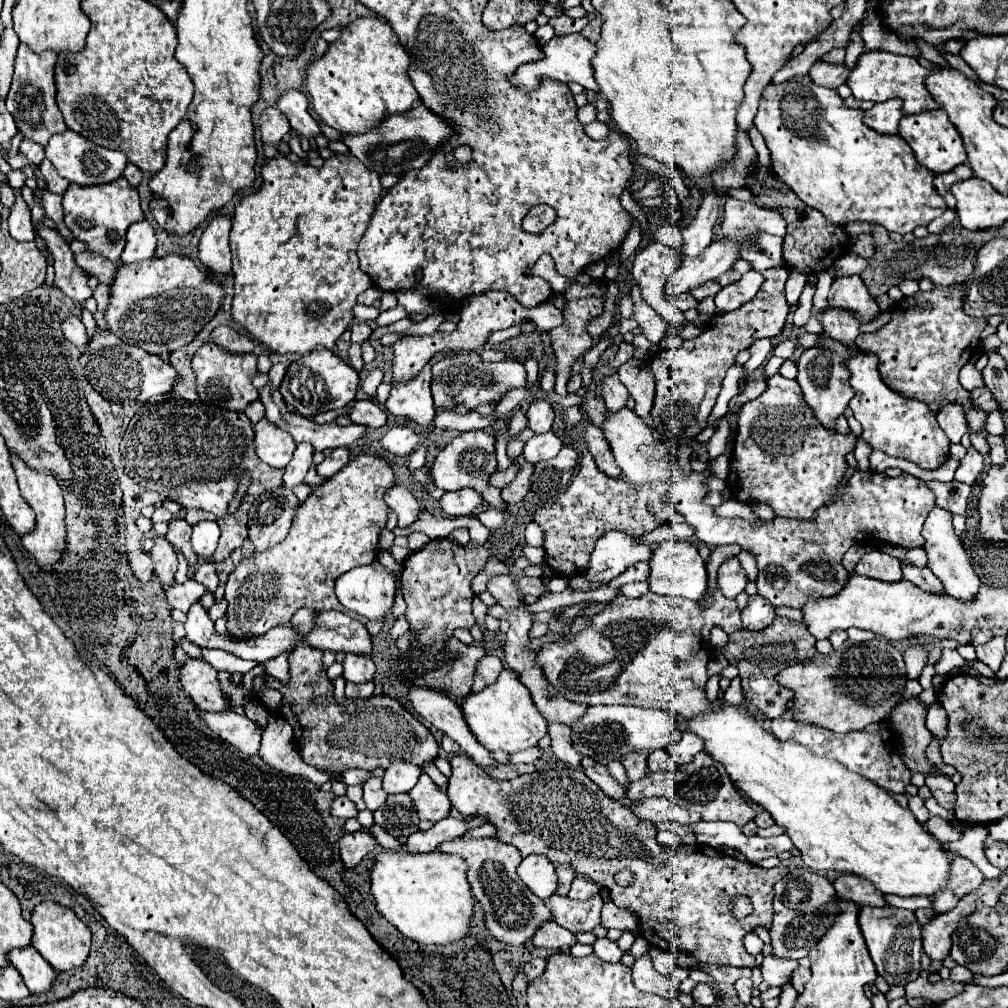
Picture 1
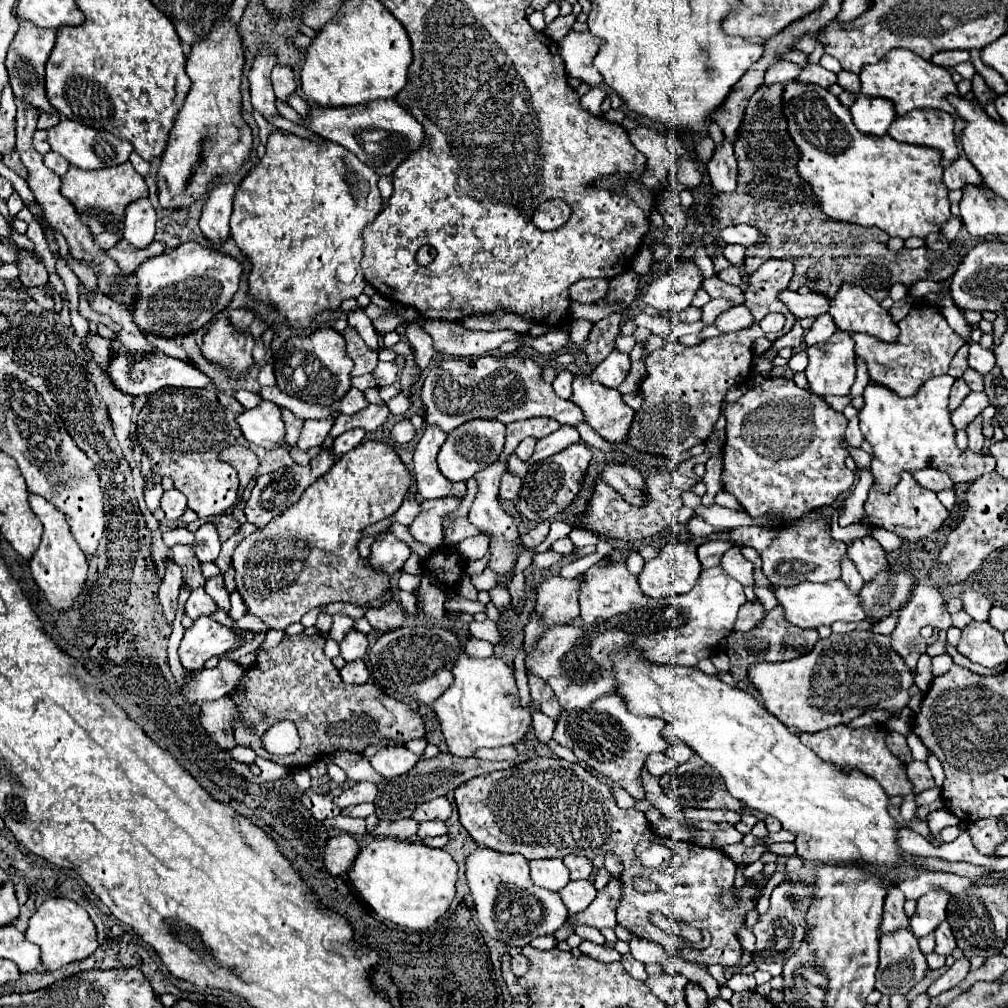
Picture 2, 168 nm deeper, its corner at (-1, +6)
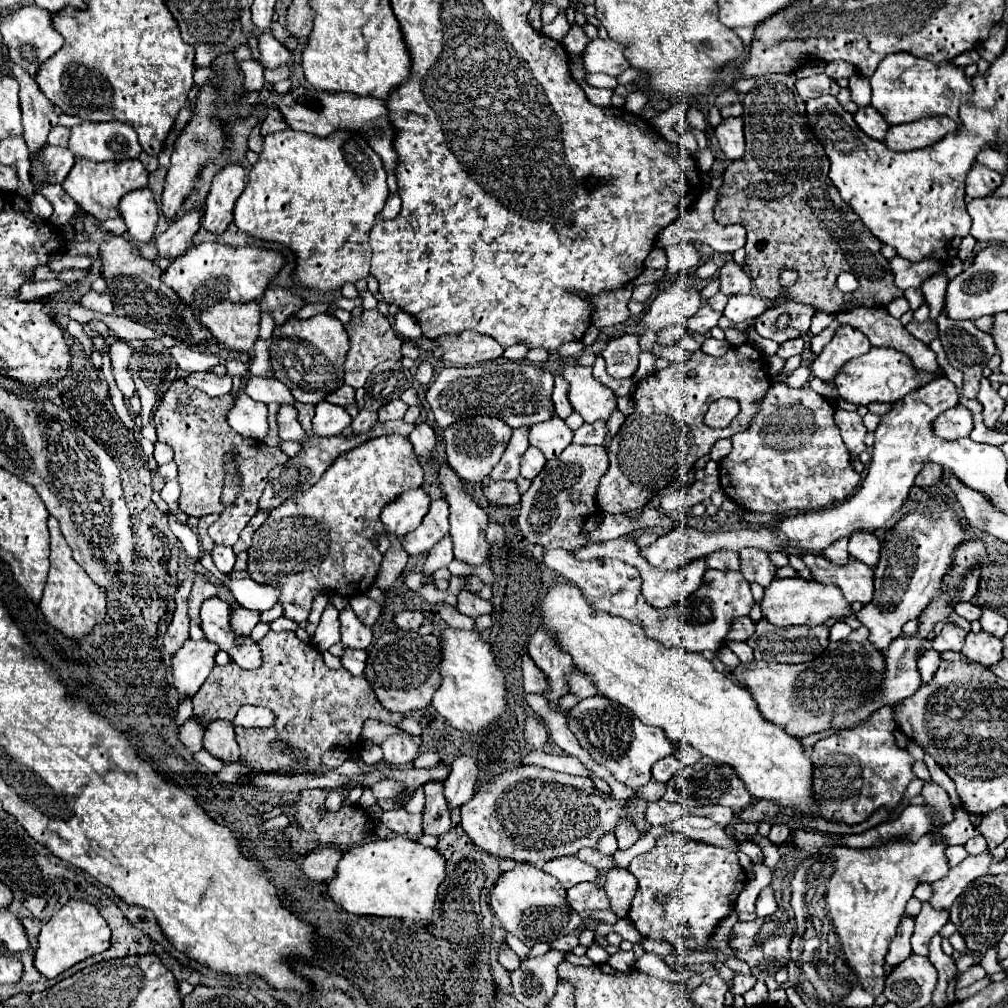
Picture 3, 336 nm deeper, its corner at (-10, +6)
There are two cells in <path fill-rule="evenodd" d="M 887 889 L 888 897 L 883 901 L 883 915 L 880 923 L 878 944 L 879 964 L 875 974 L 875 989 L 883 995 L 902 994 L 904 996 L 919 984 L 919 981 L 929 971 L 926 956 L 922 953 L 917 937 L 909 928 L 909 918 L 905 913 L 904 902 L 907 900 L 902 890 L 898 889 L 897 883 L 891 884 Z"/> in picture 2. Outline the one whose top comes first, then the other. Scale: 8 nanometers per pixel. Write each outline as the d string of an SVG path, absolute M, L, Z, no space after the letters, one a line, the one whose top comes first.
M896 882L891 886L887 889L888 897L883 901L883 915L879 928L881 934L909 926L909 918L904 911L904 902L907 898L902 894L902 890L898 889Z
M909 926L879 934L879 964L875 974L875 989L883 995L902 994L904 996L919 984L929 971L926 956L922 953L917 937Z

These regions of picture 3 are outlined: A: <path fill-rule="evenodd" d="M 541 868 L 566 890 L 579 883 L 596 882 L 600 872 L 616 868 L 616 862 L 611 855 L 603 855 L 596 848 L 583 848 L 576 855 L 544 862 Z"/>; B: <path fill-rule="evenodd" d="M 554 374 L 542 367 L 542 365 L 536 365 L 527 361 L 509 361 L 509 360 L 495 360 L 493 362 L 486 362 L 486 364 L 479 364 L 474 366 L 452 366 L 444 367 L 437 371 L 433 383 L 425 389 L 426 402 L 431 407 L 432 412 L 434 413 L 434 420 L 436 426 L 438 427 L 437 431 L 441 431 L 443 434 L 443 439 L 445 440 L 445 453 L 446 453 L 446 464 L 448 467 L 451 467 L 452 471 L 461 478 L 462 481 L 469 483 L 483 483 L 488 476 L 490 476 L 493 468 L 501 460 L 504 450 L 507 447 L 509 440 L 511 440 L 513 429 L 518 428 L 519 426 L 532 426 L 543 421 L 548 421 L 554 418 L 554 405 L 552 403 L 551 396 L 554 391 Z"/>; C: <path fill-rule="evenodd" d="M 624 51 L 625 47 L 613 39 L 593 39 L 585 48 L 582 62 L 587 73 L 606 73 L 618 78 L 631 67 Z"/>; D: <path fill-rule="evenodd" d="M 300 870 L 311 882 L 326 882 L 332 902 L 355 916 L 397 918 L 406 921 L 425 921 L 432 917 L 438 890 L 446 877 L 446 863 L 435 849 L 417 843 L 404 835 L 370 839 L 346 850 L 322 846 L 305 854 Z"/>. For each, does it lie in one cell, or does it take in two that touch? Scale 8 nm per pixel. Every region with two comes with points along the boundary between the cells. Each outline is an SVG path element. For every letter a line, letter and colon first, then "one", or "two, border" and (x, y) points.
A: two, border (575, 856), (594, 865), (600, 871)
B: two, border (512, 429), (496, 416), (473, 415), (460, 418), (448, 424), (441, 431)
C: one
D: two, border (344, 850), (337, 860), (334, 874), (327, 882)

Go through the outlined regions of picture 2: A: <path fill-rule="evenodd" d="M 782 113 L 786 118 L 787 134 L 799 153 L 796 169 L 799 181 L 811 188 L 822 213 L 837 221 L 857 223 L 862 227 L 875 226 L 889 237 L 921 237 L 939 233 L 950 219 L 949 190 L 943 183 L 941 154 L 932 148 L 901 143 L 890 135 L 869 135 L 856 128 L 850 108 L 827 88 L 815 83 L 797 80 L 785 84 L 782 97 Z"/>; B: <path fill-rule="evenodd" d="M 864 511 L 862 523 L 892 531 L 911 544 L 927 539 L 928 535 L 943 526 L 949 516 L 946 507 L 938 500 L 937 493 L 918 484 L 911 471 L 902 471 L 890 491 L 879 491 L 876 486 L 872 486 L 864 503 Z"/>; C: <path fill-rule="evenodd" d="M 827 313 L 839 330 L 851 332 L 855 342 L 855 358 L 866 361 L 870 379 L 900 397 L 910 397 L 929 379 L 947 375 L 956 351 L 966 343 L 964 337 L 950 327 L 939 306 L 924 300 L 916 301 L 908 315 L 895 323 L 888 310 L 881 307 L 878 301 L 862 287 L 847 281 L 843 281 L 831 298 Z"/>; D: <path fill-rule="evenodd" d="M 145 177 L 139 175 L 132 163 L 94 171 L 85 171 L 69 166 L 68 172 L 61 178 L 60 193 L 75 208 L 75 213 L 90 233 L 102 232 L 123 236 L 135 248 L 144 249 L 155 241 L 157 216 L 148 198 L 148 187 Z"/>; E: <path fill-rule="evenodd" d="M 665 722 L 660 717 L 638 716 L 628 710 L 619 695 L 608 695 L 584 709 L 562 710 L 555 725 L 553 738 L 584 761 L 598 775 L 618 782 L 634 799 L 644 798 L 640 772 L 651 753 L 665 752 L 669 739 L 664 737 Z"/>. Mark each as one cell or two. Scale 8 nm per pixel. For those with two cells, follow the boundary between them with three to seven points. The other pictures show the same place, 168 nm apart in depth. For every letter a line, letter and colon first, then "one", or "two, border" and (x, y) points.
A: one
B: one
C: two, border (897, 323), (898, 333), (890, 341), (882, 340), (867, 332), (851, 332)
D: two, border (146, 198), (134, 200), (125, 209), (122, 222), (123, 235)
E: one

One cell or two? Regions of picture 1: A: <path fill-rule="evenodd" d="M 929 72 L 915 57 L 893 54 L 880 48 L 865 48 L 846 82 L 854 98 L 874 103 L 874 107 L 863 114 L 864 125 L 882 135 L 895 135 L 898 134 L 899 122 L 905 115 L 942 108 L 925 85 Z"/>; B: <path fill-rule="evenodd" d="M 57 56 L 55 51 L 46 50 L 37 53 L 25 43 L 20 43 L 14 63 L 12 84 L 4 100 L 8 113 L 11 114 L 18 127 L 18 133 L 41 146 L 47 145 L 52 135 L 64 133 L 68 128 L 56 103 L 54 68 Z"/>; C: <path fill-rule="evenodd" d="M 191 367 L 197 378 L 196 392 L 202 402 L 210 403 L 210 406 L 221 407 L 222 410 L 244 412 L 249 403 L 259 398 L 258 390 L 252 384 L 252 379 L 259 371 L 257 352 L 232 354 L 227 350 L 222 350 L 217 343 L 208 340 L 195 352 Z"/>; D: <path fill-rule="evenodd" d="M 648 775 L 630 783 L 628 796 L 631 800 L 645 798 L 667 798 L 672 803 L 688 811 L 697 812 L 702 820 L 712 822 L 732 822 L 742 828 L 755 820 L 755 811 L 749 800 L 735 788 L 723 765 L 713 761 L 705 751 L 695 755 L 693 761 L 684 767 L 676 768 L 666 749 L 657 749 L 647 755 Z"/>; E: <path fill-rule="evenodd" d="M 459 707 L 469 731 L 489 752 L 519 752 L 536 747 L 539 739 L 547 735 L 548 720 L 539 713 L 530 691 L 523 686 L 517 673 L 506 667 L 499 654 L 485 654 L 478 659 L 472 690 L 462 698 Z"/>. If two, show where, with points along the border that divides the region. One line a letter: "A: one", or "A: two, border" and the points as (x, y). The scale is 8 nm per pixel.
A: two, border (874, 103), (897, 97), (902, 102), (900, 111), (903, 116)
B: one
C: one
D: two, border (675, 768), (672, 770), (648, 772)
E: two, border (505, 665), (491, 684), (487, 684), (476, 692), (471, 690)

